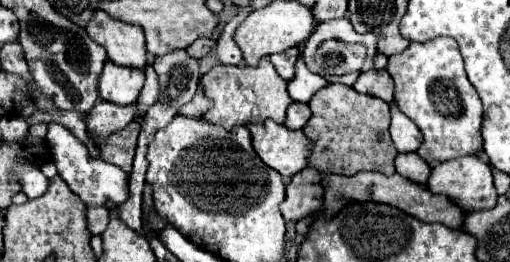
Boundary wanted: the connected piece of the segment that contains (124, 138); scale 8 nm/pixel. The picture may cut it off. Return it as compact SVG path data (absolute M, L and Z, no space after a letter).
M132 121L122 131L114 133L112 137L108 137L108 139L92 137L92 141L98 147L102 161L112 163L116 167L122 167L122 171L126 175L130 175L130 171L132 171L132 159L134 159L134 151L136 151L136 141L138 141L138 133L140 133L140 123Z

